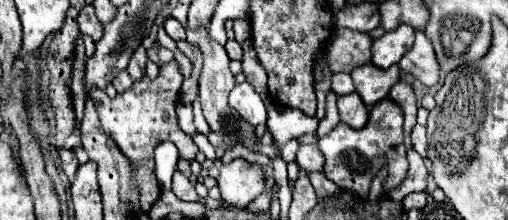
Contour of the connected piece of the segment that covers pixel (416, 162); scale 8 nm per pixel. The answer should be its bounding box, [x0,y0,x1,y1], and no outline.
[390,149,428,201]

